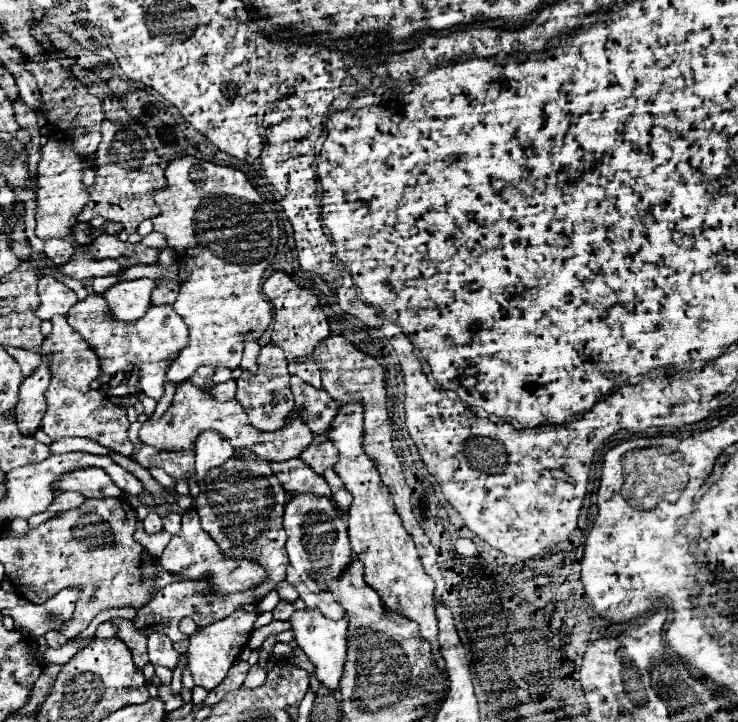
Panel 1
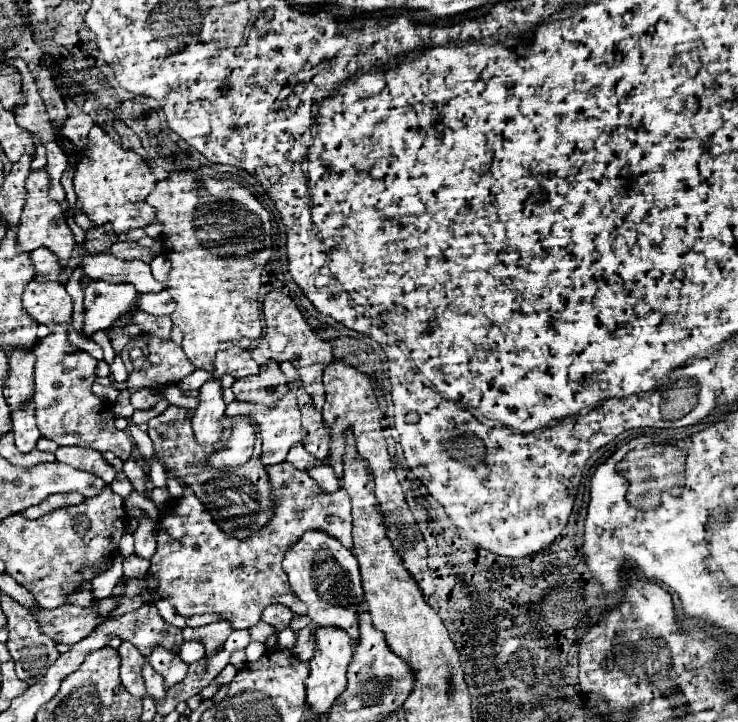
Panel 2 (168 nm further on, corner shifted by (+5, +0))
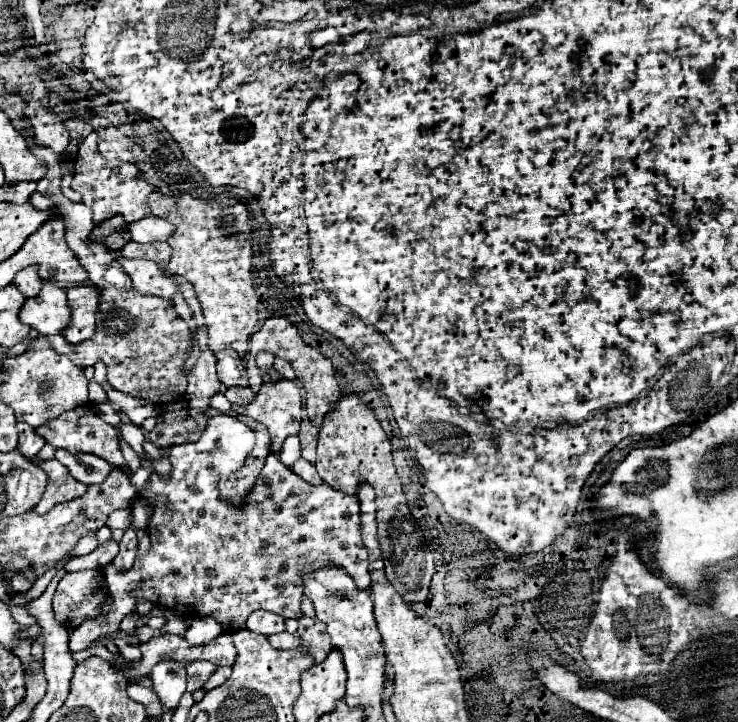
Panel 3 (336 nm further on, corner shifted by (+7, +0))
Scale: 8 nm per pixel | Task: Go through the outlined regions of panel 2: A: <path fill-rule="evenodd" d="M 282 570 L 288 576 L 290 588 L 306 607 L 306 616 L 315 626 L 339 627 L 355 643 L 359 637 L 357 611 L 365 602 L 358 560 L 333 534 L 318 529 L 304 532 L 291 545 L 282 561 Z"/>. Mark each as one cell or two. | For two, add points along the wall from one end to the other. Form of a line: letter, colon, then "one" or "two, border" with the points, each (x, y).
A: one

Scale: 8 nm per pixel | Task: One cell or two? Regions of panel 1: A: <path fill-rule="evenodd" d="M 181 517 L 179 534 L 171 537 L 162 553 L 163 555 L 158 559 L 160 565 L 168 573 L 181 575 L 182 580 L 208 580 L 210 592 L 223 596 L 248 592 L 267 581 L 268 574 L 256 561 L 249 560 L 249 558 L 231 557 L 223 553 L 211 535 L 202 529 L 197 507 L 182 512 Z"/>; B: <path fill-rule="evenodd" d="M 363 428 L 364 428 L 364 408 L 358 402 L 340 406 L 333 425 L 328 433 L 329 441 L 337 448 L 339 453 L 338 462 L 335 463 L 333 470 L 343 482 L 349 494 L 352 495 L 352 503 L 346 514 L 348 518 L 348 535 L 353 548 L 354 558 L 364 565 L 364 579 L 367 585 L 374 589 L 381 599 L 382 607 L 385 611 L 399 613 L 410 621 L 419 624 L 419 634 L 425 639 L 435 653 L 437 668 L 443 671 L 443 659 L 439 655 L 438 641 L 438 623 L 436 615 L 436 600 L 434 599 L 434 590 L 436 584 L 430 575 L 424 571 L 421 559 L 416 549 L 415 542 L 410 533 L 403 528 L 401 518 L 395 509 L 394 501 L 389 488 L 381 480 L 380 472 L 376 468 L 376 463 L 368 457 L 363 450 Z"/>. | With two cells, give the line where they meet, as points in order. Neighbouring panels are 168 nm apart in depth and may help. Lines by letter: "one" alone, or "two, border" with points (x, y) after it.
A: one
B: one

